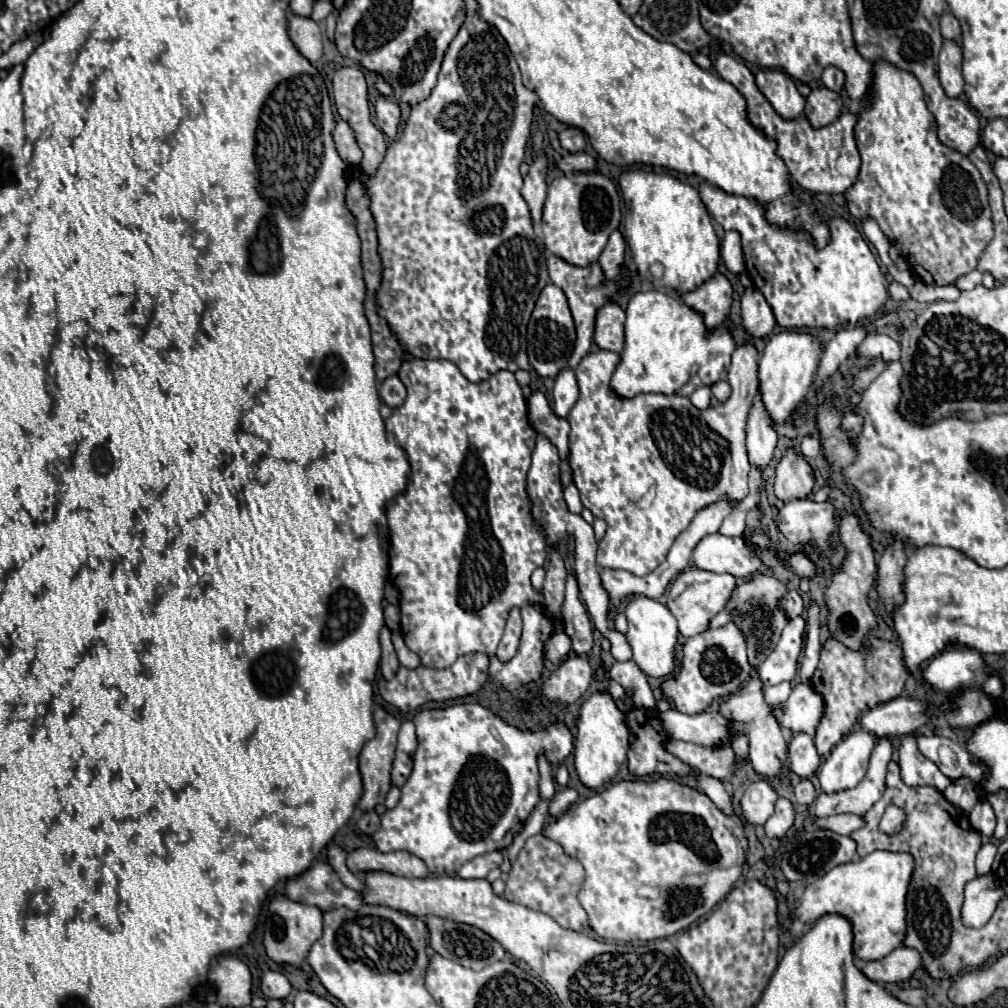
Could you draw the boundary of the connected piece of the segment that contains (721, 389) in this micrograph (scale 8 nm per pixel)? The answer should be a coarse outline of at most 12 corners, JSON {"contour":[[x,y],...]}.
{"contour":[[729,381],[711,385],[715,399],[723,403],[731,395]]}

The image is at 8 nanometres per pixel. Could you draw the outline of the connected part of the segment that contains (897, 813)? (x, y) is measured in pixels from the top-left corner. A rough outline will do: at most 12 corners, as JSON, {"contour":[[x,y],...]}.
{"contour":[[889,805],[879,829],[895,835],[907,821],[905,809]]}

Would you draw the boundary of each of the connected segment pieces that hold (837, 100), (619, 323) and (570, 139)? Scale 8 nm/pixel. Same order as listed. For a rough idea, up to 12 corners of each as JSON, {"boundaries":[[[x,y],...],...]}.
{"boundaries":[[[827,87],[807,97],[805,115],[813,127],[839,117],[843,99]],[[617,303],[597,311],[595,343],[623,351],[625,311]],[[575,127],[559,133],[561,147],[579,153],[585,147],[585,135]]]}

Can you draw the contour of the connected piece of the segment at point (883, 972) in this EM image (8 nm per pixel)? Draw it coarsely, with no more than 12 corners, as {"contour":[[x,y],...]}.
{"contour":[[897,947],[861,973],[875,983],[907,983],[919,953]]}

